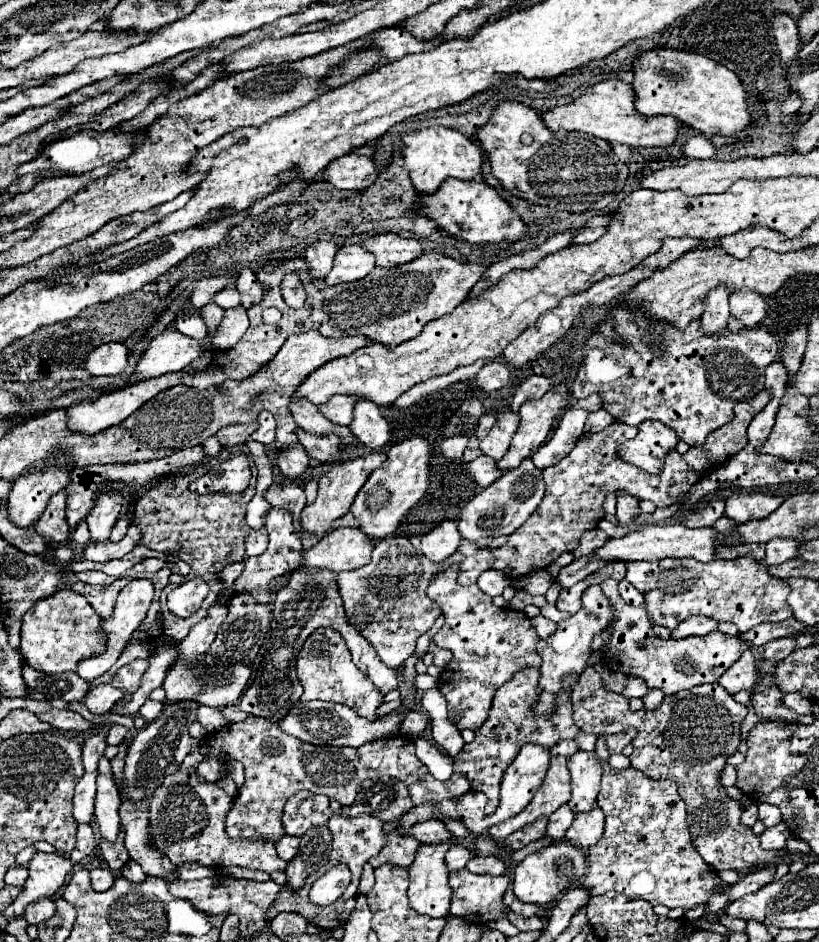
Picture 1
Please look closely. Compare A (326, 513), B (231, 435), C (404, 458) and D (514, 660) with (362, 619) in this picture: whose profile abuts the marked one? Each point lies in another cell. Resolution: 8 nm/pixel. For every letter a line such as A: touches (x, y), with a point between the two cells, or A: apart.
A: apart
B: apart
C: touches (386, 537)
D: touches (429, 596)

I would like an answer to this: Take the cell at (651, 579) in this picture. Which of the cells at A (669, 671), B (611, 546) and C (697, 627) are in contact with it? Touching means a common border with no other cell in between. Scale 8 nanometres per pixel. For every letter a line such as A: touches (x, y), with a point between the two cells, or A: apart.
A: touches (648, 615)
B: touches (671, 557)
C: touches (694, 615)

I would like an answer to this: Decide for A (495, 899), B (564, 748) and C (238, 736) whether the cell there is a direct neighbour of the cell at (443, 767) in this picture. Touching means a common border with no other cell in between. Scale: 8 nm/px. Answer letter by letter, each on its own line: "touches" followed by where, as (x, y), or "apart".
A: apart
B: apart
C: touches (427, 766)

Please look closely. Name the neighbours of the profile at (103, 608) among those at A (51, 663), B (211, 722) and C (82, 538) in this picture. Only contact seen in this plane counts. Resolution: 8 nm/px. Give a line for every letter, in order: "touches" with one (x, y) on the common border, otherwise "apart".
A: touches (86, 600)
B: apart
C: apart

